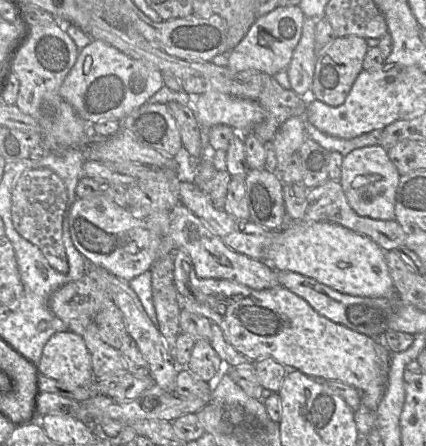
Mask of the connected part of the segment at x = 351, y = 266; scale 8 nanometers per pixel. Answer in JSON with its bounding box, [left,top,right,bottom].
[268,221,396,297]

